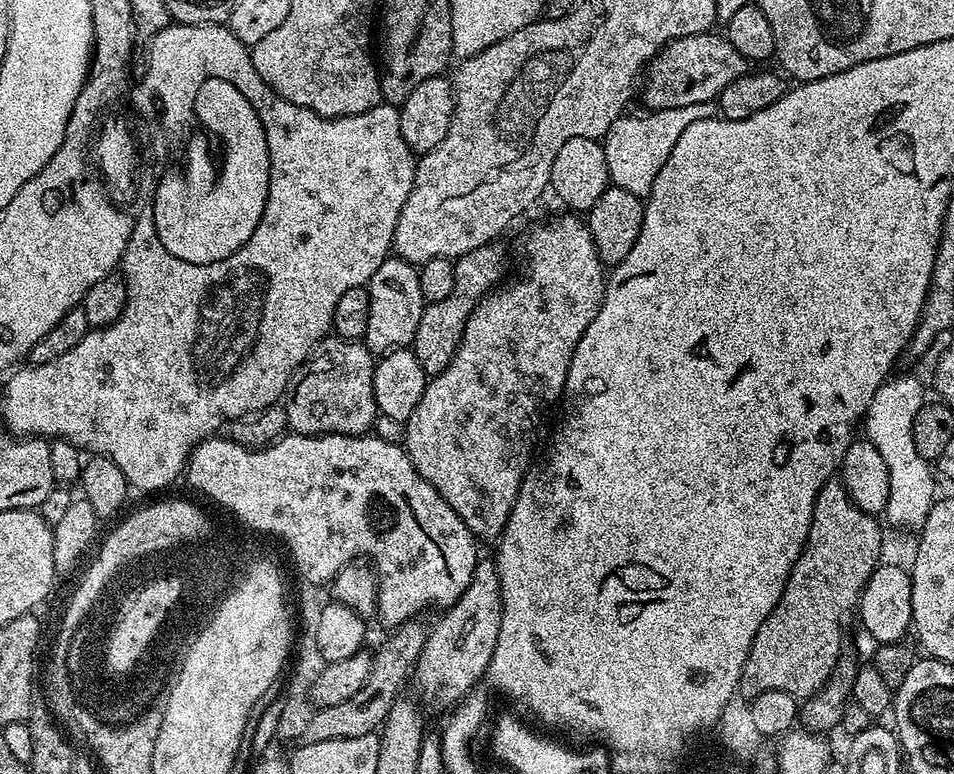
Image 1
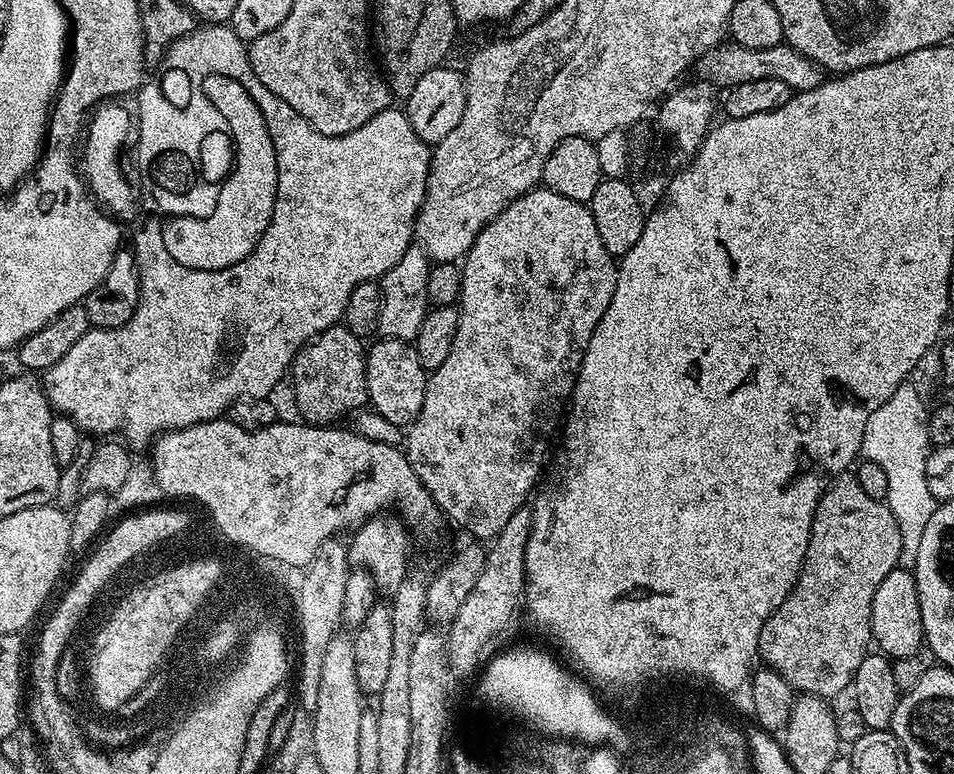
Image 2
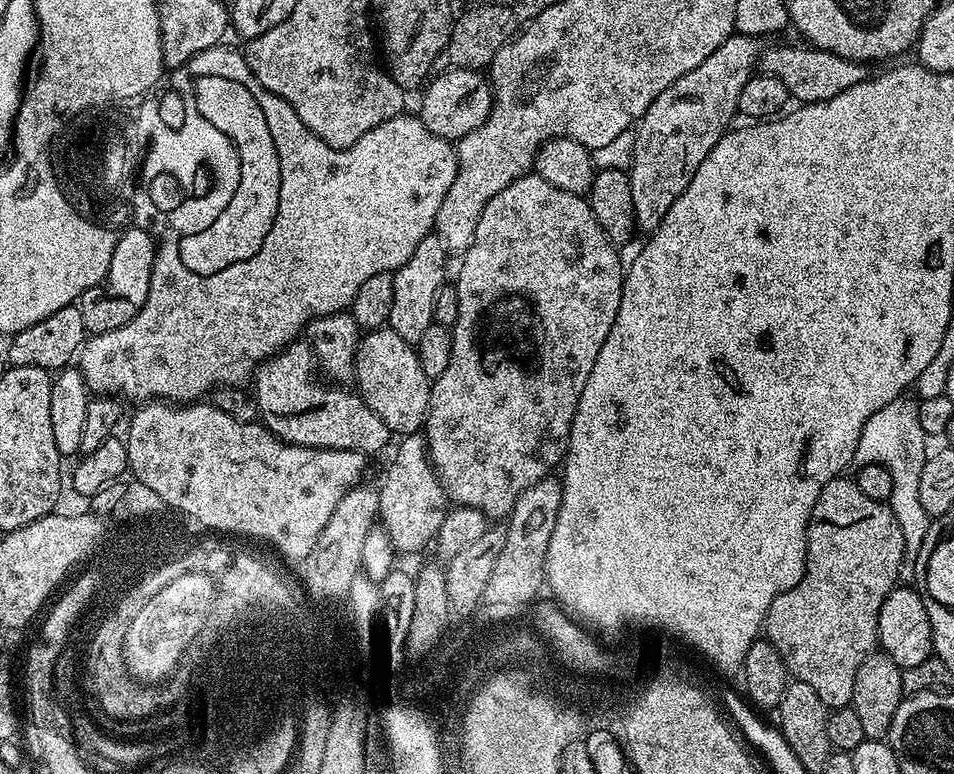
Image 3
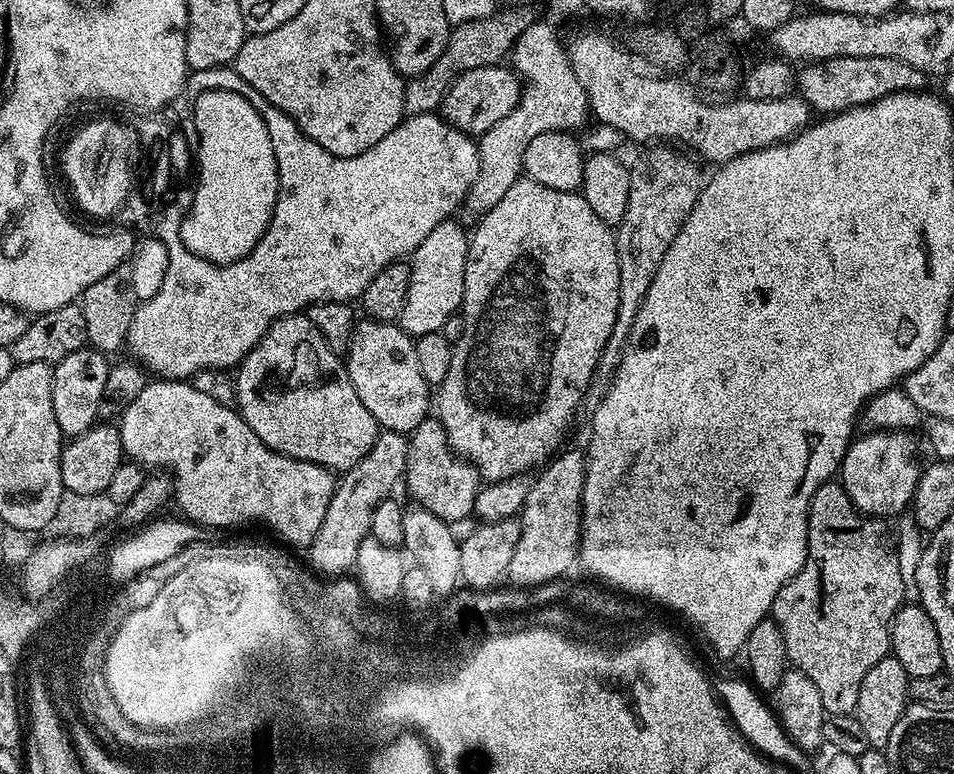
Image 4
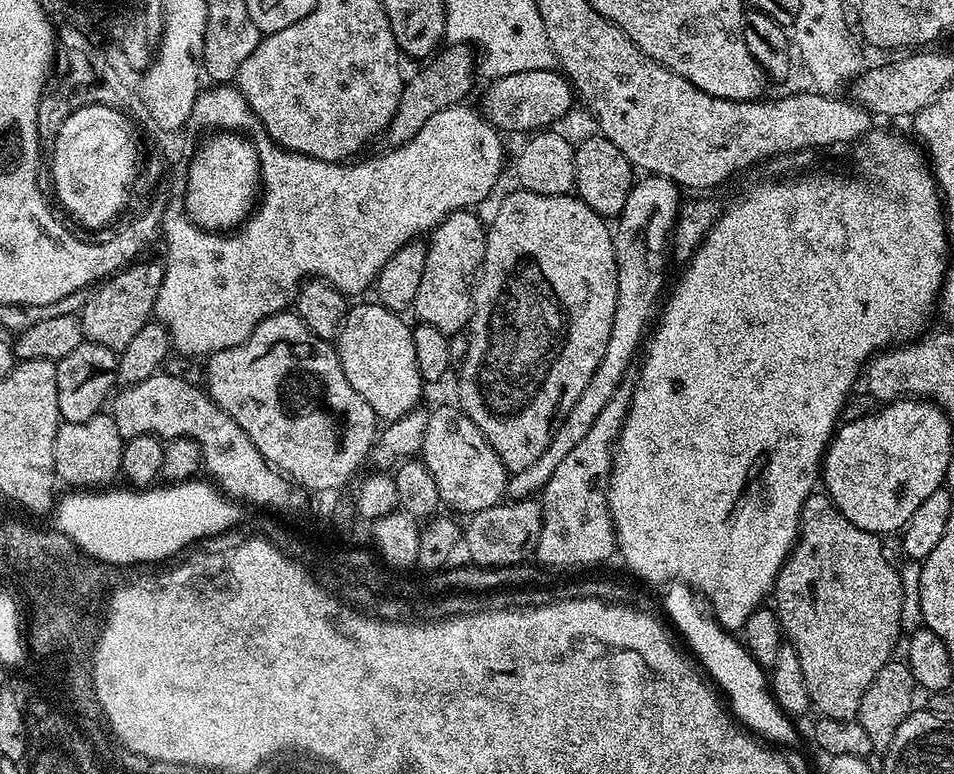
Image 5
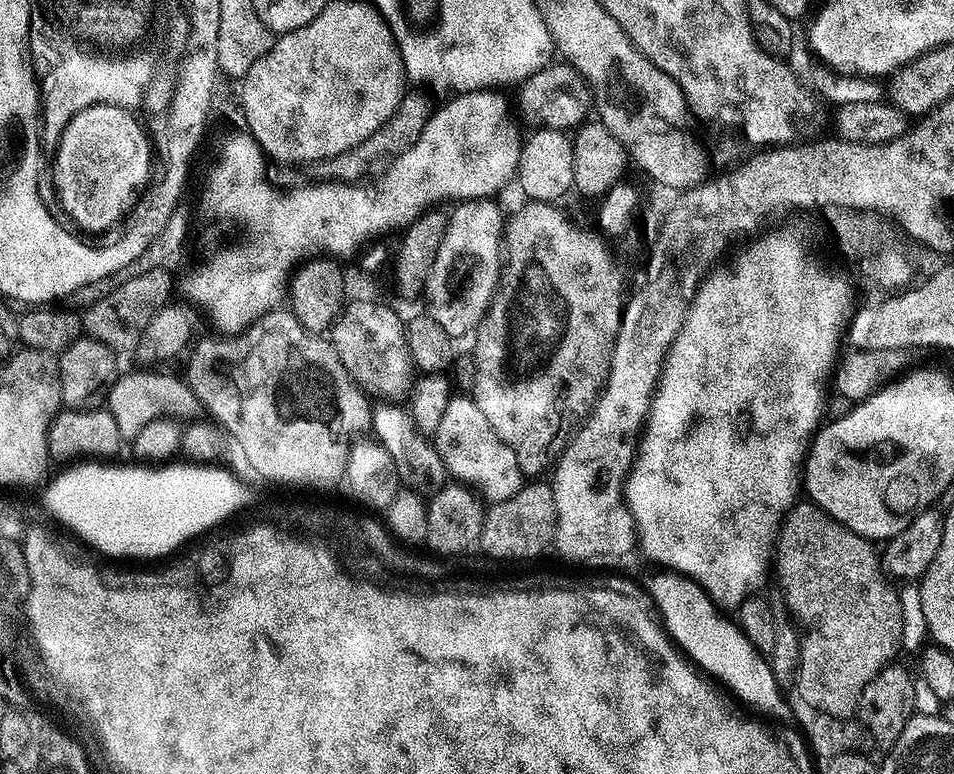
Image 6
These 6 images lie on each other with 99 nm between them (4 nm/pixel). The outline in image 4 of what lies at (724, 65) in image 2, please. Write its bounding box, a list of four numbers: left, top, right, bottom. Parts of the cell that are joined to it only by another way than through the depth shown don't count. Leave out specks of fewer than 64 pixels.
[798,56,926,114]

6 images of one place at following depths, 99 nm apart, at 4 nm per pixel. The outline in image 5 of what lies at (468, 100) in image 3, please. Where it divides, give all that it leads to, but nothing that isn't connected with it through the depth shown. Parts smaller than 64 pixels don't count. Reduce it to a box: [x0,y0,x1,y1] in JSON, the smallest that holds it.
[482,70,574,133]

